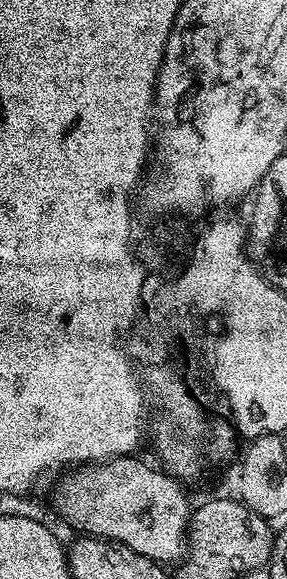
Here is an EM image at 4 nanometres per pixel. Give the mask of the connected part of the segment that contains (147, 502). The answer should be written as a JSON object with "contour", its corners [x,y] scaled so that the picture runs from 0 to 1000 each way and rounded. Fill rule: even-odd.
{"contour":[[[477,788],[408,789],[401,796],[359,796],[338,803],[258,807],[226,819],[230,826],[188,845],[188,879],[216,900],[258,914],[289,914],[289,922],[394,934],[446,945],[540,972],[617,972],[648,960],[655,915],[669,907],[669,872],[648,860],[624,832],[561,808],[533,810]]]}

